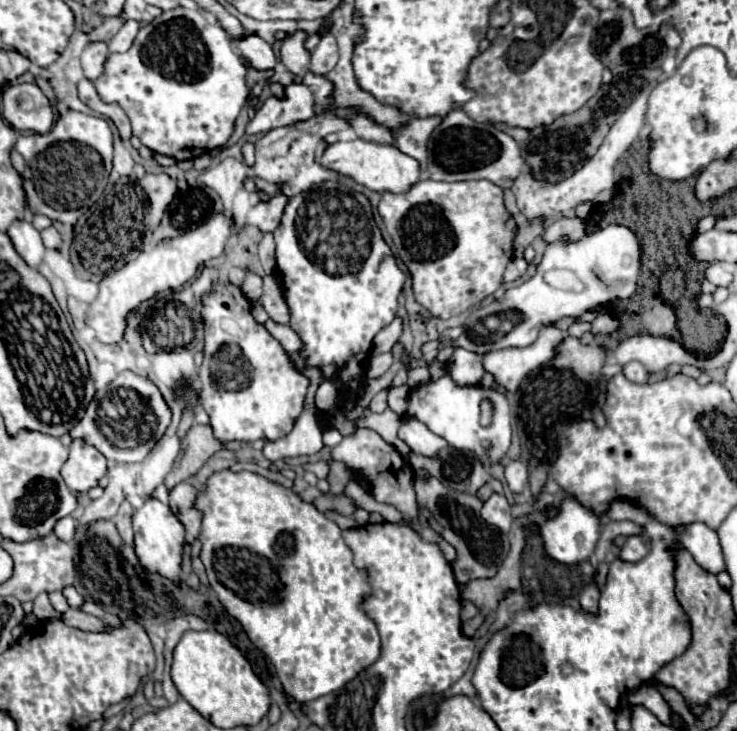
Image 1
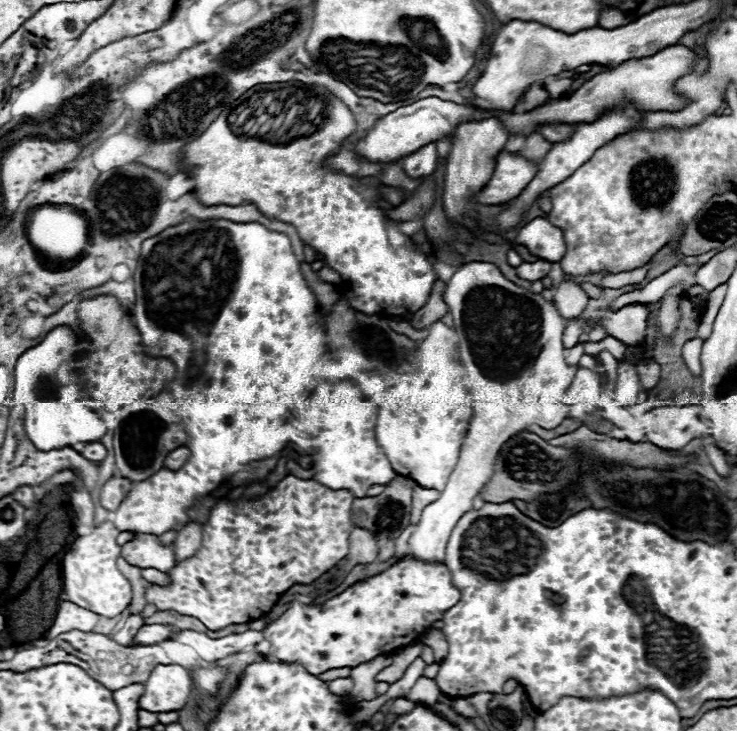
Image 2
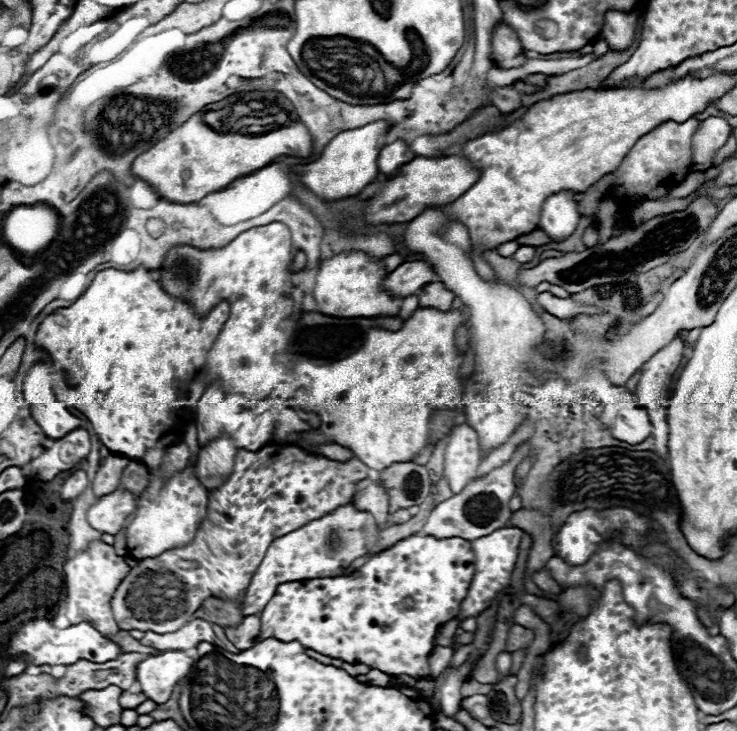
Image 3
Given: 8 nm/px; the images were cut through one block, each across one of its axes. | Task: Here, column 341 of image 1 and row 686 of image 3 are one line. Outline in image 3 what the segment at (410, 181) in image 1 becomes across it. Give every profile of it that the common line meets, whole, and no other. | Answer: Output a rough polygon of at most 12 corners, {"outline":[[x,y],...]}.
{"outline":[[168,650],[138,664],[138,682],[162,704],[192,668],[186,652]]}

